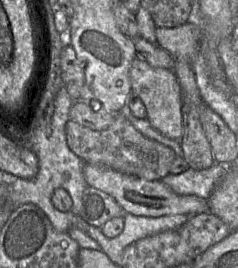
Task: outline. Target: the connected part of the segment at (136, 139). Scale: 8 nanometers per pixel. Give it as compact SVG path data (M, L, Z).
M120 113L112 125L101 131L69 120L66 124L66 140L71 151L86 164L108 166L146 181L159 181L169 175L170 166L177 157L172 148L145 137Z

